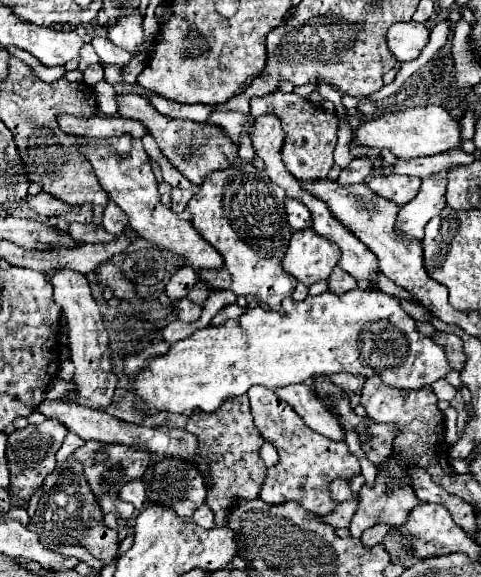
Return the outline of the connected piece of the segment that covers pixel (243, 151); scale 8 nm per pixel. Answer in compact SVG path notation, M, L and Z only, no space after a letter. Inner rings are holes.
M242 133L242 135L240 136L240 145L238 146L238 156L242 159L245 159L245 161L250 161L250 159L257 157L253 149L251 139L245 133Z

